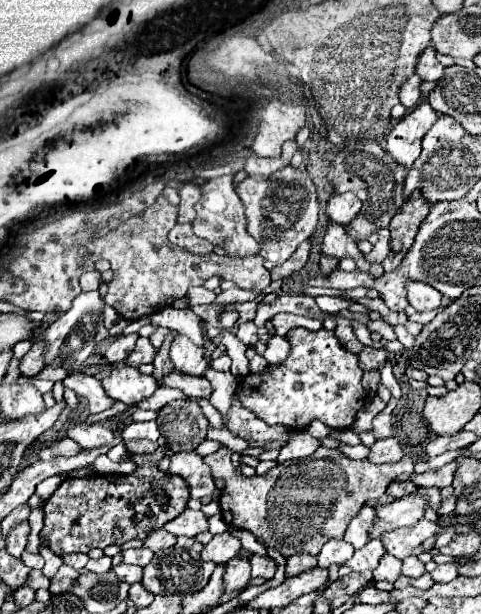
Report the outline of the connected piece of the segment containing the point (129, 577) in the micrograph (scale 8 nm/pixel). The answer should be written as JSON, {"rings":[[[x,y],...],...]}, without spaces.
{"rings":[[[119,563],[113,567],[115,575],[119,577],[119,581],[125,581],[125,583],[139,583],[141,581],[141,575],[143,575],[143,569],[137,567],[137,565],[125,565],[125,563]]]}

